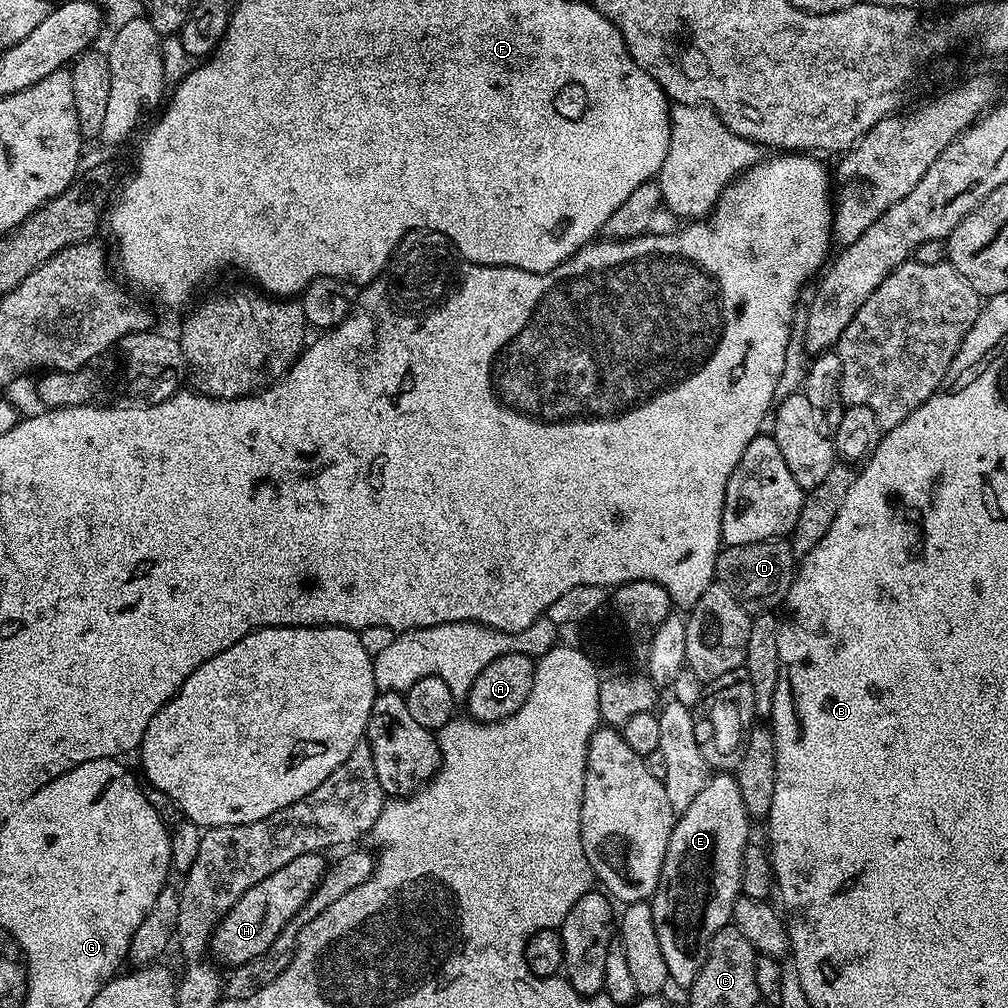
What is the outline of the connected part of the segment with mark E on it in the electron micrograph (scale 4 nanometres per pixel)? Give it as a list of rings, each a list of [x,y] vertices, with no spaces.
[[[732,774],[713,775],[711,779],[709,779],[707,786],[702,790],[702,794],[698,794],[698,798],[694,798],[694,802],[690,802],[690,806],[686,806],[686,810],[677,815],[676,824],[672,827],[672,833],[670,834],[670,846],[666,846],[666,858],[662,862],[660,881],[656,887],[656,893],[650,898],[652,913],[654,914],[654,930],[658,930],[658,943],[662,946],[662,955],[666,958],[668,979],[673,985],[684,984],[684,986],[690,986],[695,982],[704,965],[704,959],[706,958],[708,947],[714,938],[714,934],[718,934],[718,930],[729,927],[730,921],[732,920],[732,911],[735,908],[735,902],[742,896],[741,868],[743,867],[743,854],[744,848],[750,843],[748,824],[750,825],[750,817],[746,806],[742,802],[742,794],[738,790],[736,777]]]

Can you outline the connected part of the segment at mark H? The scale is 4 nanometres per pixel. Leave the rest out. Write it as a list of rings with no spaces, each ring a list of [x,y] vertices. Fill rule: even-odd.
[[[318,852],[302,854],[294,858],[294,862],[282,866],[282,870],[274,870],[274,874],[262,878],[262,882],[250,886],[212,930],[210,952],[217,956],[215,959],[221,965],[239,966],[272,949],[278,934],[297,919],[296,911],[299,913],[303,909],[319,886],[326,871],[324,858]]]

